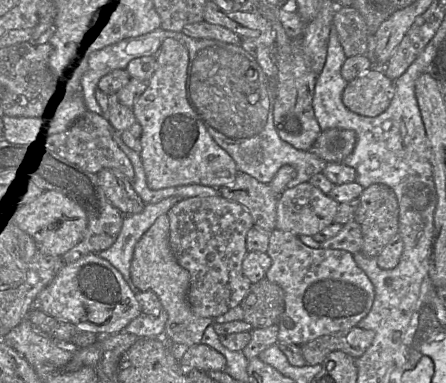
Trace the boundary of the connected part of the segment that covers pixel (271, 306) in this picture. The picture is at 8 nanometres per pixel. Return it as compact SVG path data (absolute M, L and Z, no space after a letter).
M266 278L251 284L248 294L240 304L244 311L244 322L253 329L278 325L285 311L283 289Z

